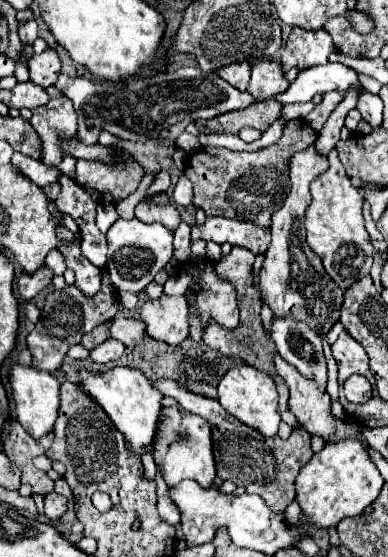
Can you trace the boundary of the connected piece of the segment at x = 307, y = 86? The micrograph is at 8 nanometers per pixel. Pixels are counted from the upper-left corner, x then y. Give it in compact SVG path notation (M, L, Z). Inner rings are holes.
M325 63L299 71L289 89L275 99L279 103L305 103L311 101L313 95L323 95L327 91L345 93L349 87L359 87L357 73L341 63Z

